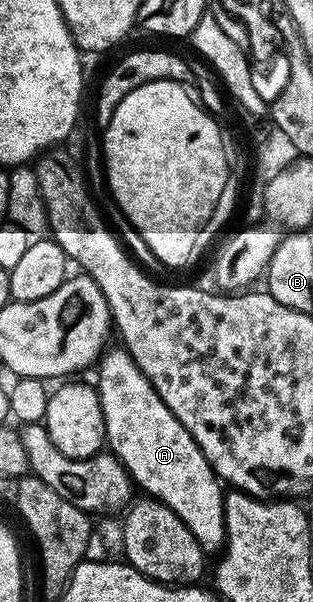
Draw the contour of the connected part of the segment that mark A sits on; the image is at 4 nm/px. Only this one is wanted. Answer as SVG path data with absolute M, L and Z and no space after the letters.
M125 347L113 349L107 348L97 362L98 381L96 388L100 407L106 424L106 445L109 452L117 457L123 467L130 473L130 480L135 486L143 489L143 494L151 498L163 501L192 531L192 535L198 541L203 554L217 554L226 543L226 516L224 507L226 498L224 496L224 485L214 468L208 463L204 451L192 439L192 435L183 427L180 419L164 403L164 399L155 391L152 383L142 373L140 367L135 363L129 350Z

